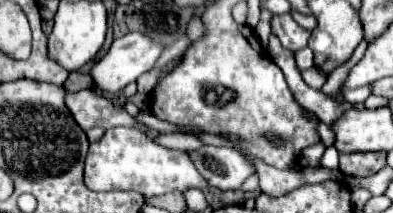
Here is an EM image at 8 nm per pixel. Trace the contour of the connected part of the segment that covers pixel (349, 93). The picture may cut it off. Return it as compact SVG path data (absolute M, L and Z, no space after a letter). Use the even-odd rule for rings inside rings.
M362 86L356 90L344 90L344 98L350 104L364 104L364 100L370 96L370 86Z

